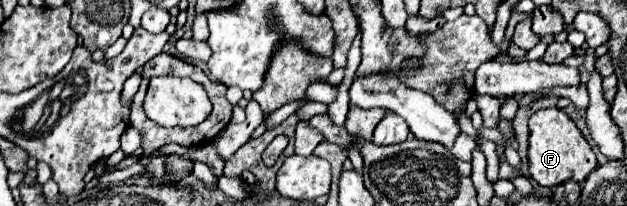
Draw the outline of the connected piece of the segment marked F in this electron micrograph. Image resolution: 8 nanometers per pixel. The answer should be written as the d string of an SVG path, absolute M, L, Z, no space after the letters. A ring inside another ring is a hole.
M545 108L529 118L529 172L537 184L555 188L561 182L575 180L581 184L589 172L597 166L595 152L591 144L583 138L581 130L561 108Z

